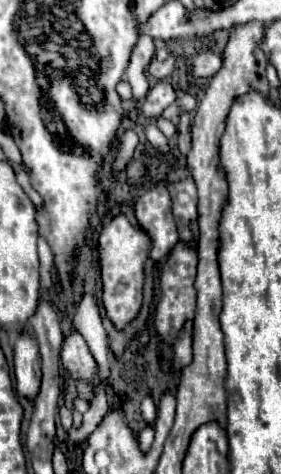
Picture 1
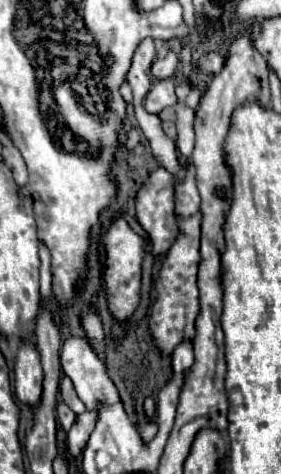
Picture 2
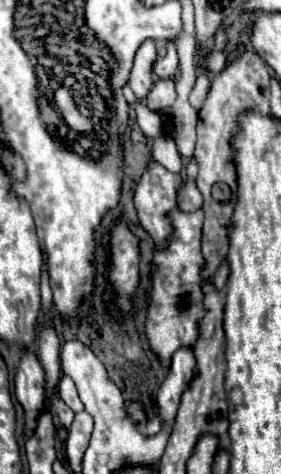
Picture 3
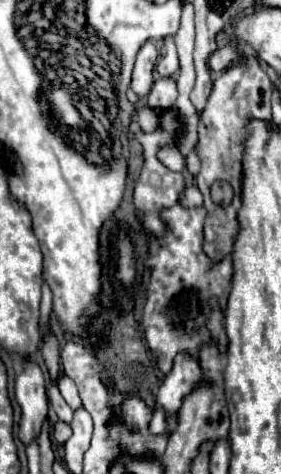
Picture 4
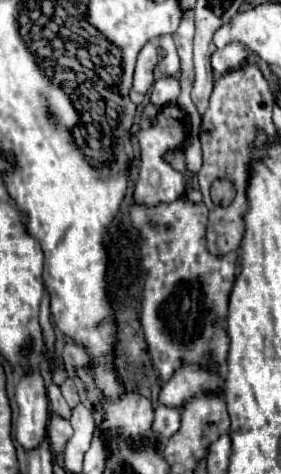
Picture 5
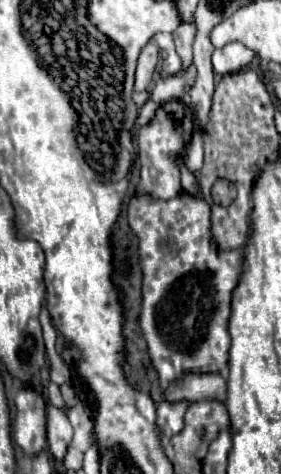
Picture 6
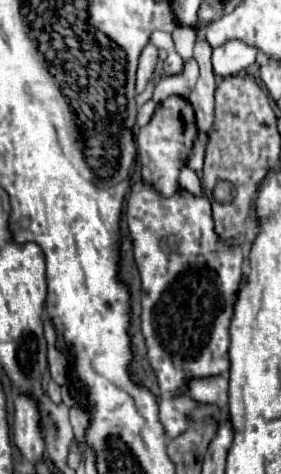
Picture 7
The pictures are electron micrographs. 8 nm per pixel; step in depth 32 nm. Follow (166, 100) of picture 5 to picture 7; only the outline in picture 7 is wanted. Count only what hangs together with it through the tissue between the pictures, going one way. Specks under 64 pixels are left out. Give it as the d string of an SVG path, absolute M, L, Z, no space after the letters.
M192 58L190 62L186 62L184 70L176 76L164 76L158 80L156 88L154 88L154 96L152 100L156 104L160 104L162 100L166 100L168 96L188 96L188 92L194 88L198 78L198 64Z

